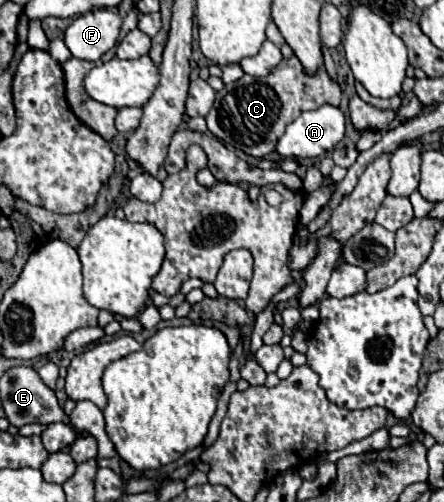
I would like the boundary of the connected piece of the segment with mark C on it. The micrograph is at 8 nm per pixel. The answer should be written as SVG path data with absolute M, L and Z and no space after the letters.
M290 57L282 59L282 63L266 77L244 75L238 81L224 85L224 89L216 93L216 101L206 115L206 123L210 133L214 133L220 141L244 151L246 155L262 159L276 149L286 125L290 125L302 111L314 111L322 105L338 107L340 99L340 87L328 77L324 67L320 67L316 75L306 75L298 57Z

